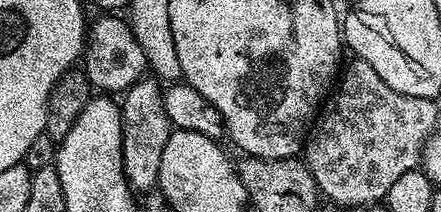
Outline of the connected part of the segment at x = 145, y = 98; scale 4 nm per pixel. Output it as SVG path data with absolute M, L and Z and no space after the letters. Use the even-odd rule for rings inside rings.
M145 75L122 94L119 102L122 119L122 167L126 171L128 186L137 194L157 188L162 167L162 150L174 128L168 120L166 107L163 106L163 97L161 82L155 76Z

